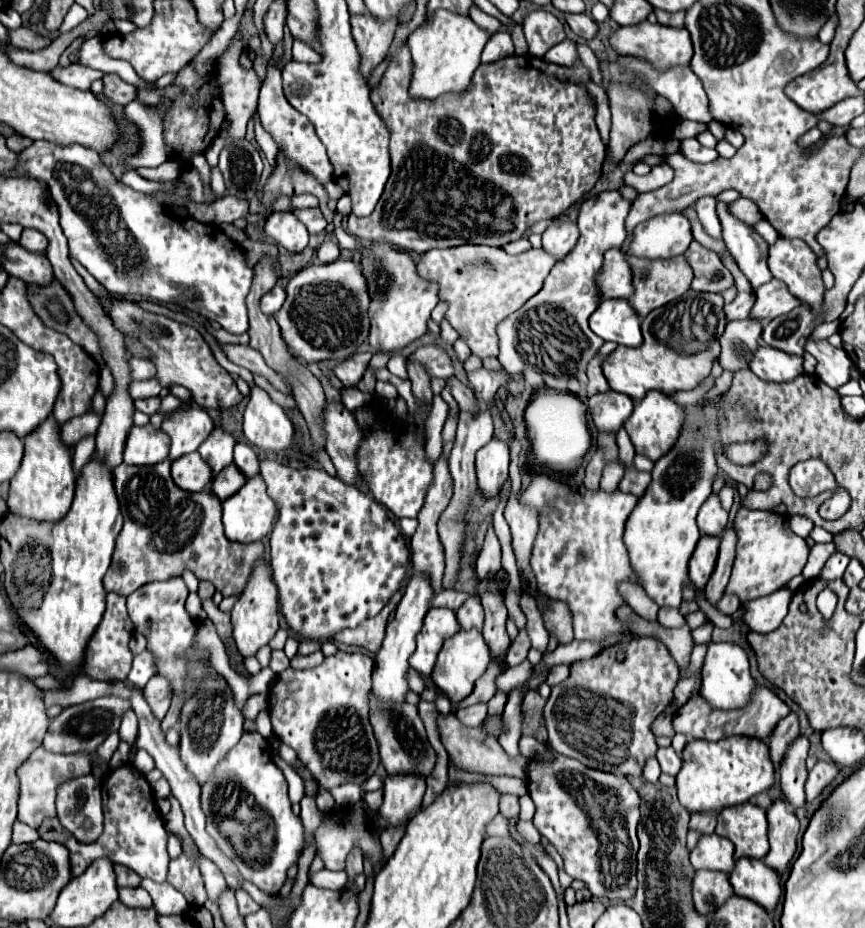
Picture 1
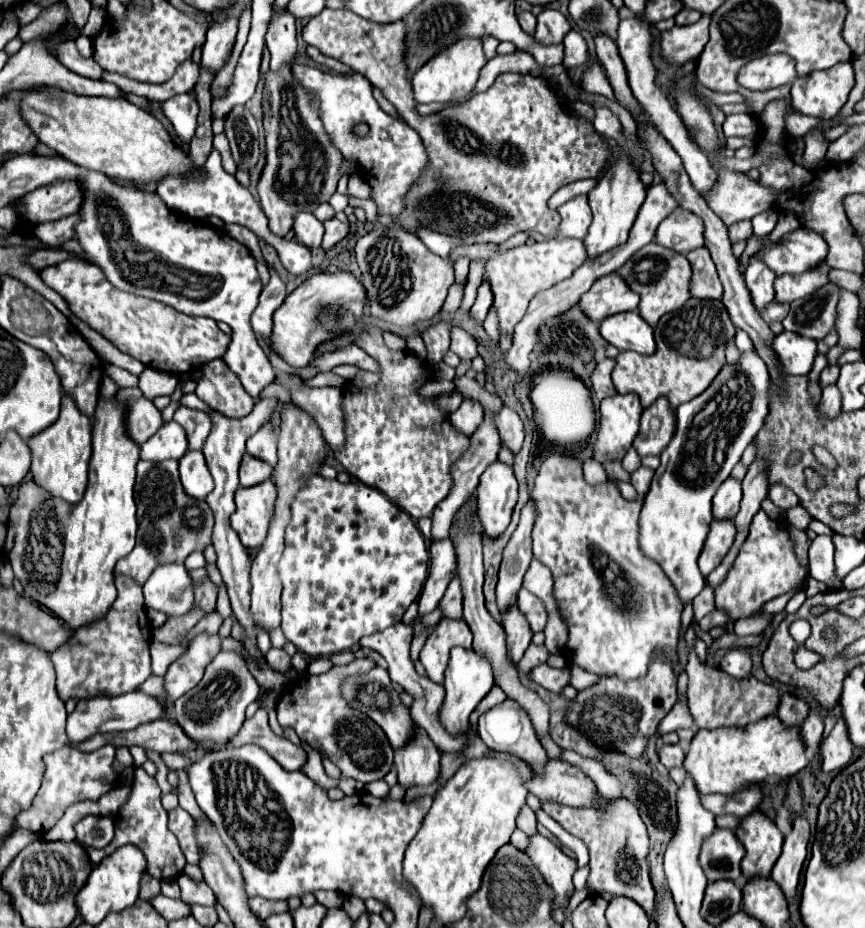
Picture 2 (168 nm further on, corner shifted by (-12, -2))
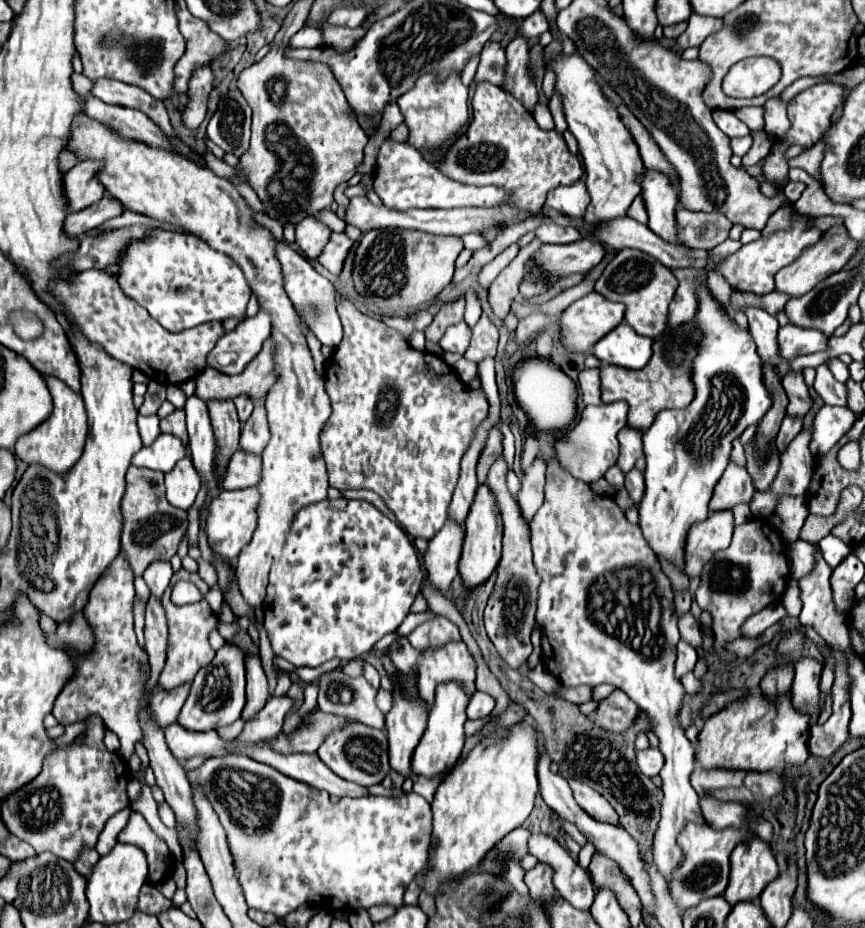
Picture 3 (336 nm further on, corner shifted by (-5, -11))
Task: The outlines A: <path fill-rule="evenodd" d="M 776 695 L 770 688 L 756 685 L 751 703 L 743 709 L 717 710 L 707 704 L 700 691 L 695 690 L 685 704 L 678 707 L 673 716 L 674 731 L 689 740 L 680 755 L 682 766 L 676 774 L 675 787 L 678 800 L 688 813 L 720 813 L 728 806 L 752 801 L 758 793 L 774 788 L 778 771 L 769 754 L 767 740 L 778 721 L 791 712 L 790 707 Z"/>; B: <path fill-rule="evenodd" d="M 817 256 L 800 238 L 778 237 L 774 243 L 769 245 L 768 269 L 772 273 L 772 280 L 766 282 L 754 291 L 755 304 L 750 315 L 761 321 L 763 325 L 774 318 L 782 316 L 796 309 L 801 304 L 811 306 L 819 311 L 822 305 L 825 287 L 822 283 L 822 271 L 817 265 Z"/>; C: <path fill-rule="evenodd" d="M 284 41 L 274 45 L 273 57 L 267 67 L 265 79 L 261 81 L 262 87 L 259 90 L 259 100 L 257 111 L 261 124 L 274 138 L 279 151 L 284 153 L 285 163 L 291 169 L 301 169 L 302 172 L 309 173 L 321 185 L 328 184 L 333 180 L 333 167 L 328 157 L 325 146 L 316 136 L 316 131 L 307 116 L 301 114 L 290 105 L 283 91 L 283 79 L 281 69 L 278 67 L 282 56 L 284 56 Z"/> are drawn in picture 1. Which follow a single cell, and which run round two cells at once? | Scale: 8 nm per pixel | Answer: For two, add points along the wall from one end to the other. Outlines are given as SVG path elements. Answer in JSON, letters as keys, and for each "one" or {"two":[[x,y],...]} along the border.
{"A":{"two":[[689,739],[718,740],[725,736],[738,735],[758,737],[766,741]]},"B":{"two":[[773,277],[779,279],[801,302]]},"C":"one"}

